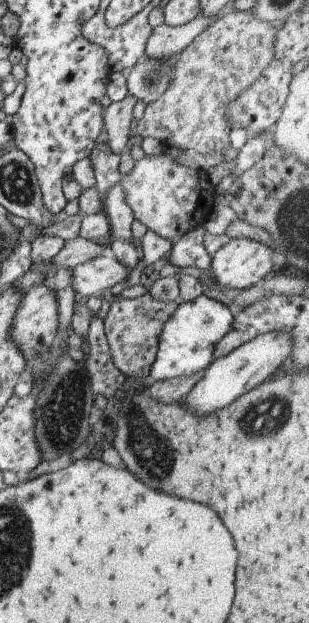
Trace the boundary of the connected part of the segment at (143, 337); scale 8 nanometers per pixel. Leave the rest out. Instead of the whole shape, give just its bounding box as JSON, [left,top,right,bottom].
[102,291,179,379]

